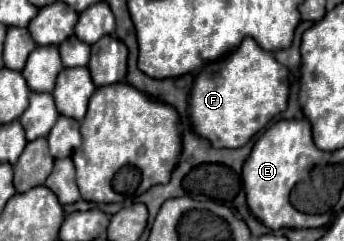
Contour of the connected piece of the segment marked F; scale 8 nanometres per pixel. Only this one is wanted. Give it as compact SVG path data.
M244 38L242 44L222 64L210 62L196 76L190 92L190 118L198 136L210 140L212 148L240 148L252 136L256 136L266 124L280 112L286 110L288 100L288 70L278 64L272 52L264 52L256 40Z

